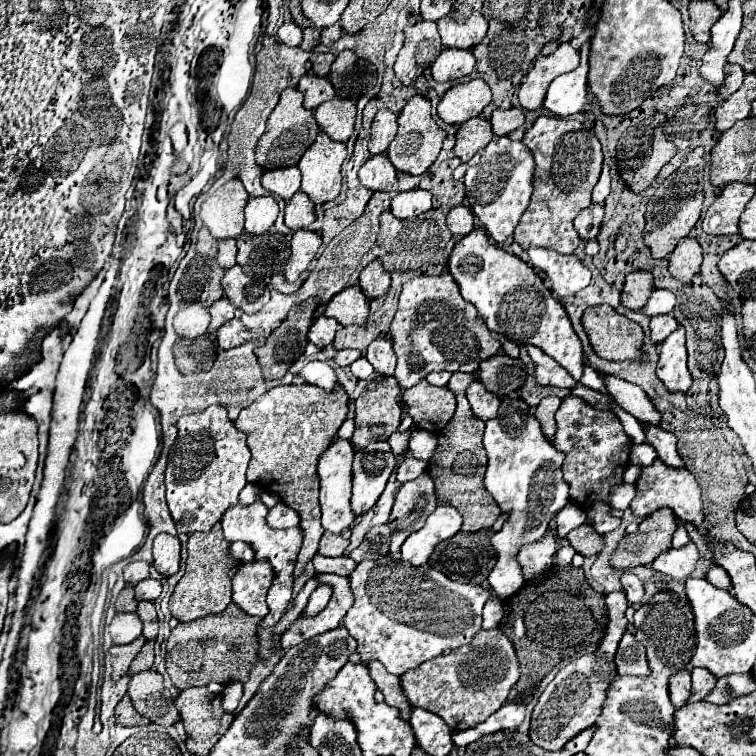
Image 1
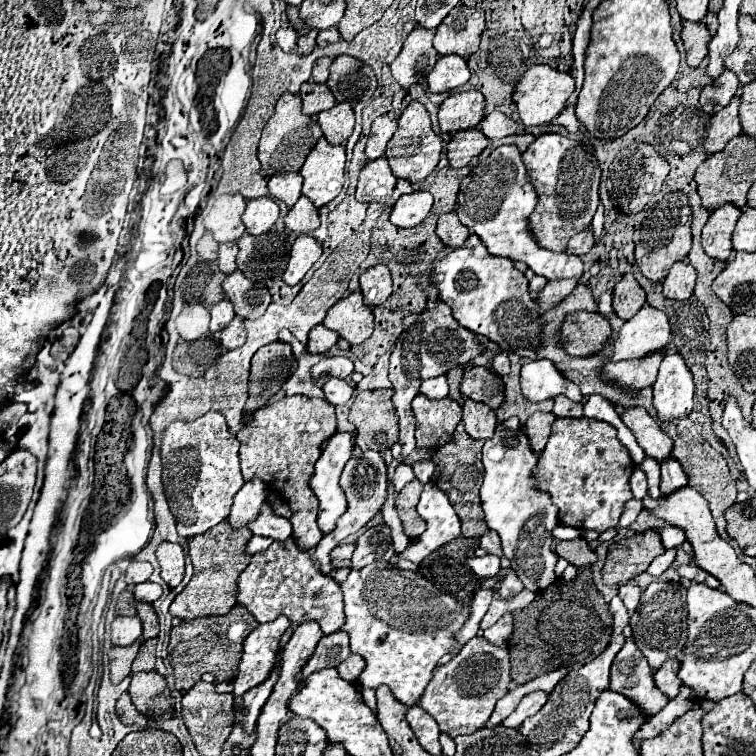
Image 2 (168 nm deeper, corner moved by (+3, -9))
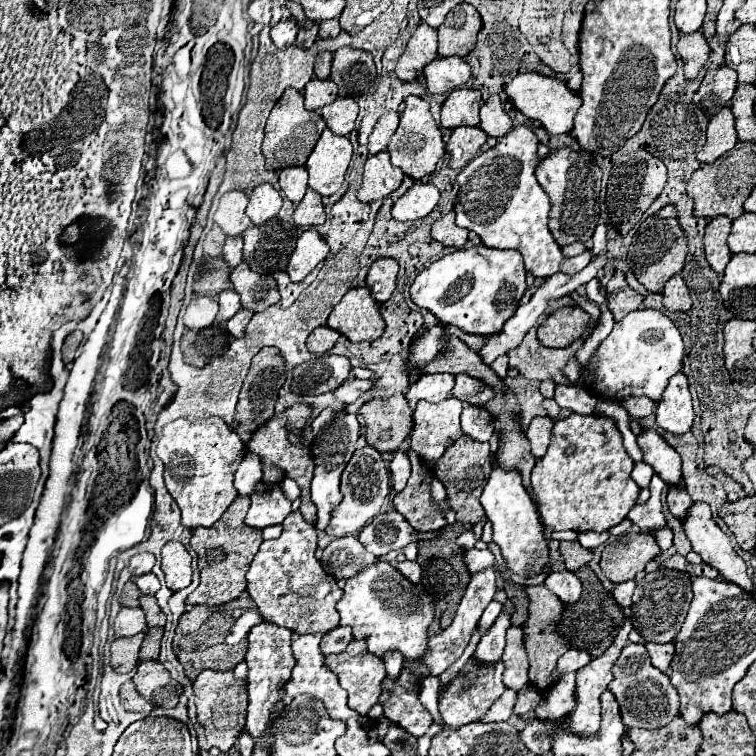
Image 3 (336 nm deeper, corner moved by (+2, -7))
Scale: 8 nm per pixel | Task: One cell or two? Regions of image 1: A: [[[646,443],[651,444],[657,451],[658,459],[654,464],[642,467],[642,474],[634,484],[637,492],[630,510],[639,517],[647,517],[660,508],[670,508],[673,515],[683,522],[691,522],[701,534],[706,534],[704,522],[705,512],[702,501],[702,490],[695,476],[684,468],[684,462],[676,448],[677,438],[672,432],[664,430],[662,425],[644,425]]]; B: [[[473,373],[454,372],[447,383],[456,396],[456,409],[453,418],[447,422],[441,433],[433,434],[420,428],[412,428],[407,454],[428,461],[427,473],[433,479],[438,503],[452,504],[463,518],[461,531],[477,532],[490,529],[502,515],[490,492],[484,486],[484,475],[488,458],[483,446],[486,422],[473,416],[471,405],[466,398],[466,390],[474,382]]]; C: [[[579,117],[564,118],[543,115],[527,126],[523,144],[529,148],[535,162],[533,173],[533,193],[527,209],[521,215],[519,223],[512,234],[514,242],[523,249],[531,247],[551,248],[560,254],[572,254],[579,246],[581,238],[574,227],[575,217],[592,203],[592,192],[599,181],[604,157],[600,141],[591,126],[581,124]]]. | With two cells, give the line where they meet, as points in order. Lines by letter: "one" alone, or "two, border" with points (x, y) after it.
A: two, border (657, 459), (671, 467), (683, 467)
B: two, border (437, 434), (437, 445), (428, 461)
C: one

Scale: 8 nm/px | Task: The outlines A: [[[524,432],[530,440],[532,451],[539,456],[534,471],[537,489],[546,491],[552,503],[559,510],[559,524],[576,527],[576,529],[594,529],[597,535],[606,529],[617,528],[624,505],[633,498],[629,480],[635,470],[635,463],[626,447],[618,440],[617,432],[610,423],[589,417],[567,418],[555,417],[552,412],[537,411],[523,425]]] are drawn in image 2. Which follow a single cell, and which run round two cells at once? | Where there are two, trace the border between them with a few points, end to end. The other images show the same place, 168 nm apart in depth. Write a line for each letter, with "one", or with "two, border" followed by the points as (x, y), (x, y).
A: two, border (557, 417), (550, 425), (549, 437), (545, 447), (538, 455)

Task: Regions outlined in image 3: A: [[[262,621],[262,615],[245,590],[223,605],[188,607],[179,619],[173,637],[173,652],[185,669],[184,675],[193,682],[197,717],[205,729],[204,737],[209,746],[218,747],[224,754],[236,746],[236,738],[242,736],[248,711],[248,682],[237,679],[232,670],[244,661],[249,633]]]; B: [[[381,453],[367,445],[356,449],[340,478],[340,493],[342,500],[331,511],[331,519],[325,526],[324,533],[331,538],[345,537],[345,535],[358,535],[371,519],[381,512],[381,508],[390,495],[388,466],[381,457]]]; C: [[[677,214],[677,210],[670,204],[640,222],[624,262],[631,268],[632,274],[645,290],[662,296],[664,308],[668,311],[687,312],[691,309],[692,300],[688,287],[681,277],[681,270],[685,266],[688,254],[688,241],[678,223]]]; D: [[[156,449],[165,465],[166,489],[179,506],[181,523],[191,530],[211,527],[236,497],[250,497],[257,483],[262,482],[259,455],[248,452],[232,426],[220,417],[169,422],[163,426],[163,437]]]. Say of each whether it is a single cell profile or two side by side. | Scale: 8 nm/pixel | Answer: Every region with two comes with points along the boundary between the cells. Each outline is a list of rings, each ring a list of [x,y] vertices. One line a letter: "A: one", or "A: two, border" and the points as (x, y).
A: two, border (231, 670), (205, 668), (193, 682)
B: one
C: two, border (680, 274), (676, 273), (664, 285), (661, 294)
D: two, border (247, 451), (243, 455), (233, 476), (233, 485), (238, 495)

